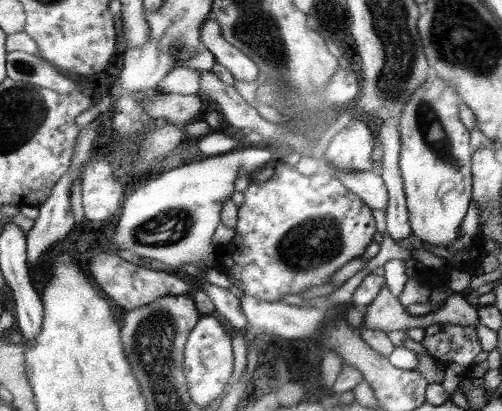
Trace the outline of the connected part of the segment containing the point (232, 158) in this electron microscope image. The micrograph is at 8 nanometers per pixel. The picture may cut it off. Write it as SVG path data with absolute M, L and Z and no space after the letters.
M263 146L261 148L249 148L249 150L241 150L240 152L227 152L226 154L221 154L217 156L209 156L201 159L200 162L193 162L192 164L181 165L178 168L173 168L169 170L169 172L161 172L155 174L155 176L143 187L139 187L137 189L129 188L128 193L125 194L124 202L122 203L123 212L119 217L118 224L116 229L114 230L115 236L111 239L111 243L116 248L114 252L117 252L119 249L128 250L134 253L137 253L141 257L152 258L153 260L159 260L159 262L163 262L163 264L167 264L168 266L183 266L183 264L192 263L207 268L218 268L216 262L216 250L215 246L212 242L213 235L215 234L215 230L219 226L220 223L220 212L222 211L224 202L229 200L235 190L235 180L241 176L241 174L251 175L253 173L257 173L262 170L264 167L268 166L268 164L272 161L273 152L269 152L269 150L265 150Z

